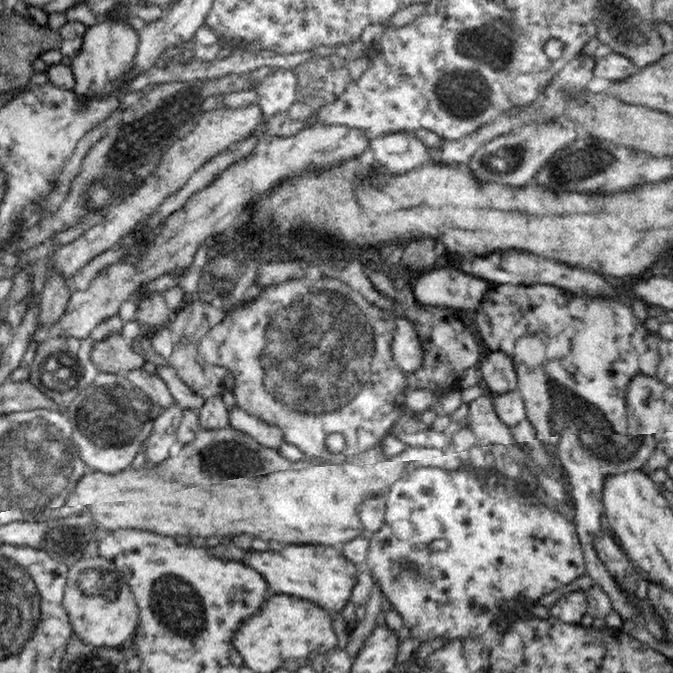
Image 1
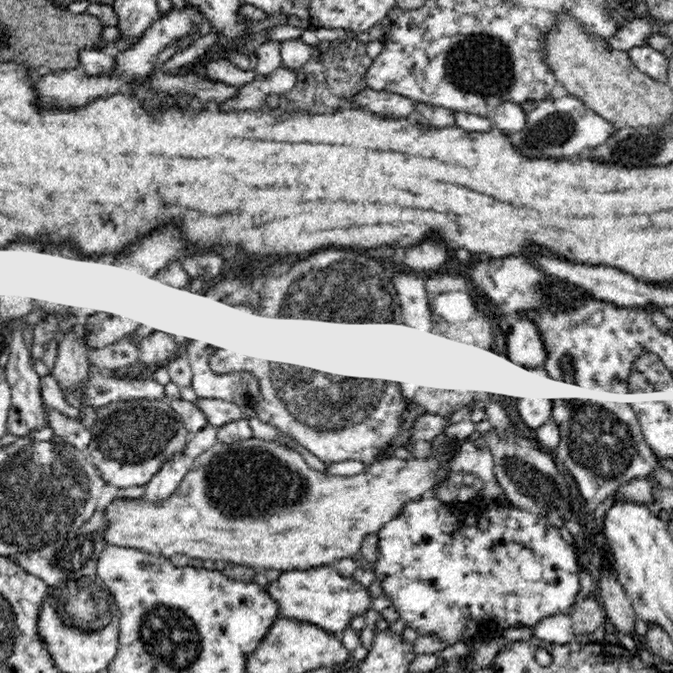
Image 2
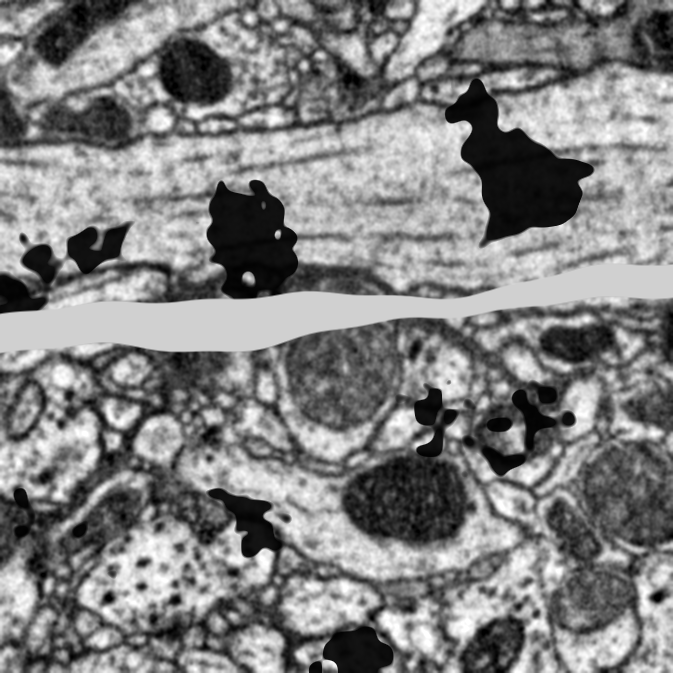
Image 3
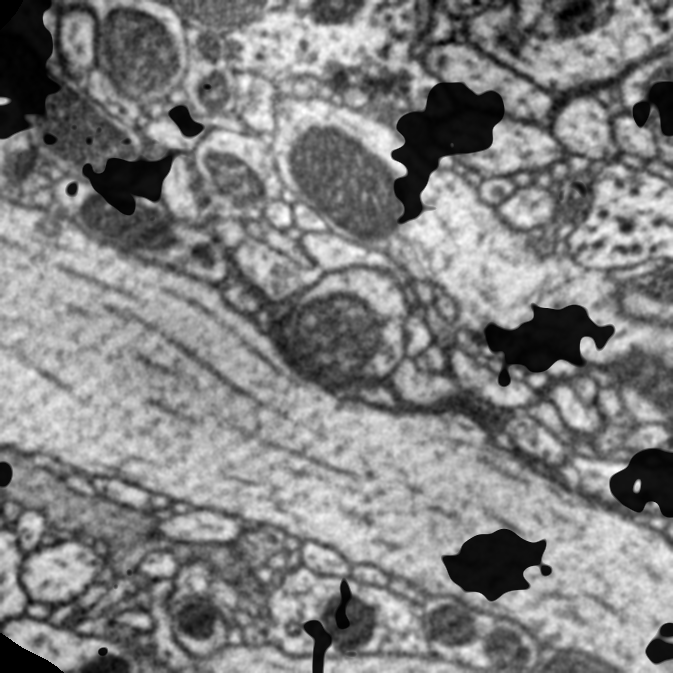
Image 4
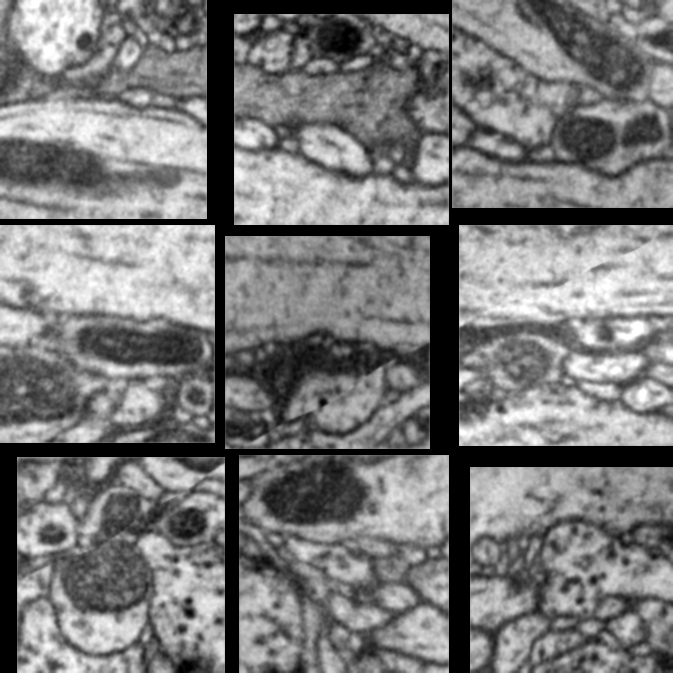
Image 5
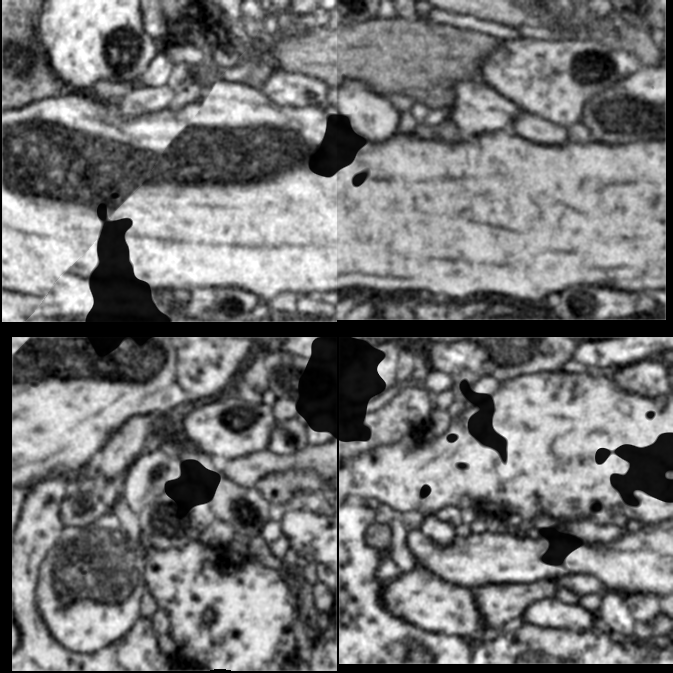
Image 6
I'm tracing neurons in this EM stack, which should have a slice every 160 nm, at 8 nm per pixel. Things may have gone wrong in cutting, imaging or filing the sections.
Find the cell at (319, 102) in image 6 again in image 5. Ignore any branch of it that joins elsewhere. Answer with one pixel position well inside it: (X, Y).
(244, 132)

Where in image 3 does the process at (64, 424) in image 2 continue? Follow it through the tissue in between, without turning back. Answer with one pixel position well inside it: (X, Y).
(567, 470)

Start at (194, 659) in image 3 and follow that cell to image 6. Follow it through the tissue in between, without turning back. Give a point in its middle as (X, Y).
(549, 612)

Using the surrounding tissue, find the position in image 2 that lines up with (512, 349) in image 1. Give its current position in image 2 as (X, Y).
(526, 335)

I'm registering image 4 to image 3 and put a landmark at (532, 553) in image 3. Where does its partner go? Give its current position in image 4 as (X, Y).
(250, 67)

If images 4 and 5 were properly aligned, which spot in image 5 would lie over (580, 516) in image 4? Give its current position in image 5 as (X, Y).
(667, 287)

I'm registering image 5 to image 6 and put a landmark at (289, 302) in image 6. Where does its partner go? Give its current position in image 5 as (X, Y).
(250, 362)

